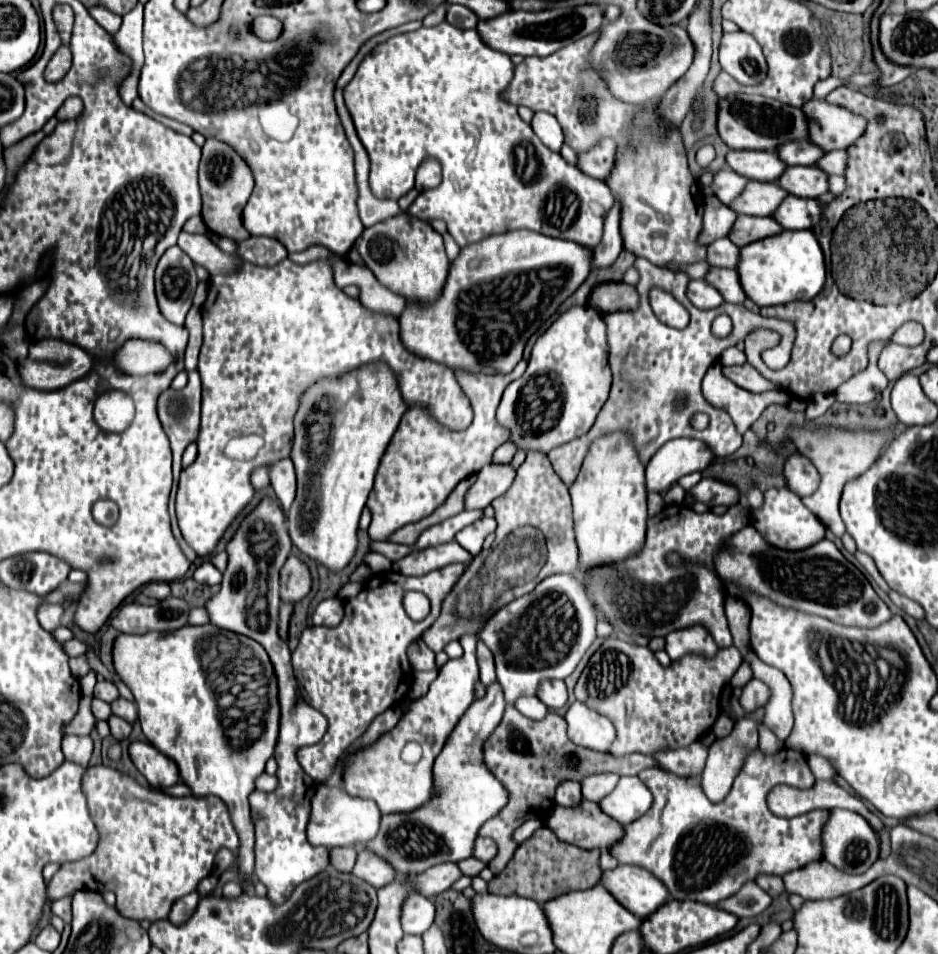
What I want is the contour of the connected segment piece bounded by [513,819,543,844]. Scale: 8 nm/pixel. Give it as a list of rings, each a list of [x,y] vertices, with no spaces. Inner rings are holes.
[[[530,819],[522,824],[513,834],[513,839],[518,844],[524,842],[532,836],[532,833],[543,826],[543,822],[539,819]]]

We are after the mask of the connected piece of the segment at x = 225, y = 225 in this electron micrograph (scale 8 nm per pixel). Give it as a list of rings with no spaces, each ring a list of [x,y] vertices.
[[[206,139],[202,147],[200,161],[200,193],[202,193],[202,219],[212,233],[220,233],[220,237],[230,237],[234,241],[244,241],[250,233],[242,225],[242,209],[252,193],[254,179],[250,167],[242,161],[242,157],[226,143],[216,139]]]

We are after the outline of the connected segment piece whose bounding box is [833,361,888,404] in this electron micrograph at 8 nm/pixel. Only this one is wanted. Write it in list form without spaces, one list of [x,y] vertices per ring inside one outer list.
[[[870,361],[866,371],[870,373],[858,373],[839,386],[836,393],[833,393],[836,401],[845,404],[866,404],[878,399],[880,393],[886,389],[888,379],[882,375],[876,361]]]

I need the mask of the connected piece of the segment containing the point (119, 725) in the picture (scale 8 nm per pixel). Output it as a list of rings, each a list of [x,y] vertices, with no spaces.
[[[112,715],[110,719],[108,719],[108,725],[110,725],[110,733],[112,733],[112,737],[114,739],[126,739],[128,735],[130,735],[130,731],[132,731],[132,725],[130,723],[126,723],[124,719],[120,719],[120,717],[116,717],[116,715]]]

